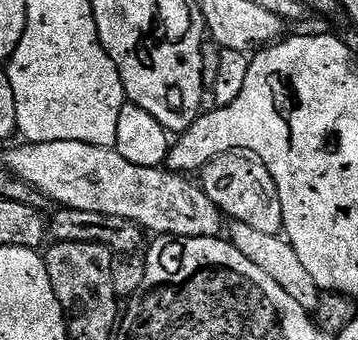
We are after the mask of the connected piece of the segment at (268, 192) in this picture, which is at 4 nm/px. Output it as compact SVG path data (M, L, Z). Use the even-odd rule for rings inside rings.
M221 153L200 170L199 184L211 203L215 203L226 218L247 223L247 227L255 227L255 231L263 231L263 235L278 235L284 230L283 207L279 203L275 179L271 171L267 171L263 159L254 153Z

